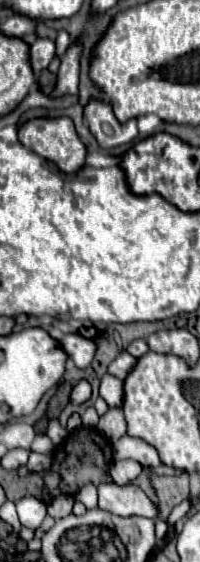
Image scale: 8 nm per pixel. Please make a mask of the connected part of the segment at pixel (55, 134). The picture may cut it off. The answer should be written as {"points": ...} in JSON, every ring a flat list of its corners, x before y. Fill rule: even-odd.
{"points":[[59,117,59,119,31,119,19,129,19,141,31,149,33,153,41,155,43,159,55,163,63,173,75,173,85,165,85,155,87,149,81,143,75,125,69,117]]}

